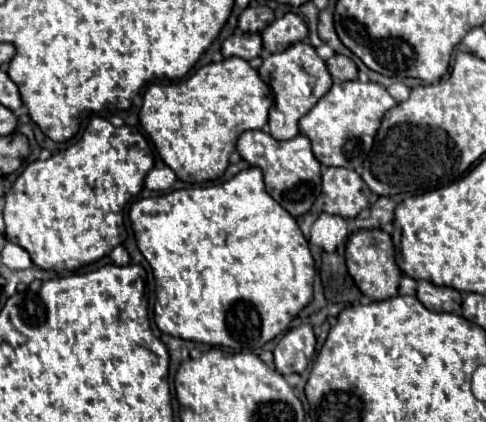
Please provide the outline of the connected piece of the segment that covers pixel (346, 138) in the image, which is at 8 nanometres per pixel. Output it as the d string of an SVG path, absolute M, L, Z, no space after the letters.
M334 82L326 96L300 120L300 132L312 142L312 152L316 160L324 166L344 166L358 170L372 150L374 136L380 128L382 116L396 106L396 100L388 90L376 82Z

